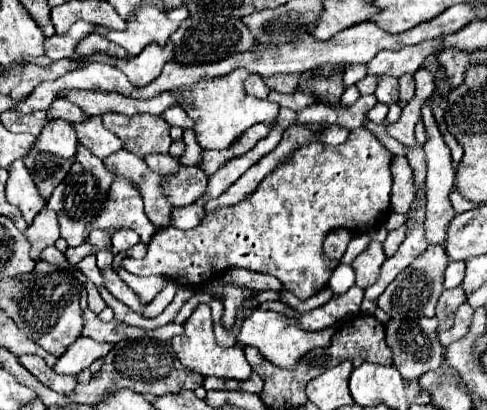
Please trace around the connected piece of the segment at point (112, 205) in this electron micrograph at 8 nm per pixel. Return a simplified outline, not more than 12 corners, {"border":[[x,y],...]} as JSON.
{"border":[[114,179],[92,229],[128,227],[148,245],[156,227],[144,215],[140,191]]}

